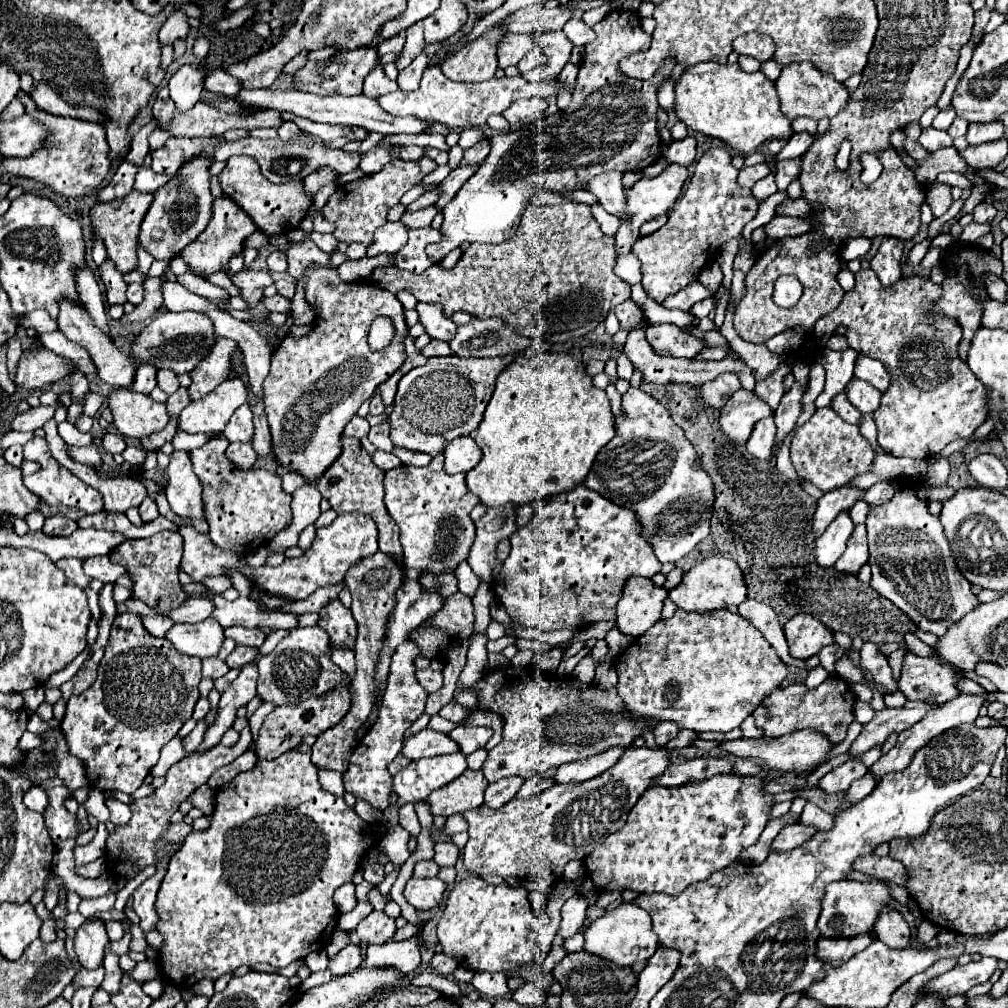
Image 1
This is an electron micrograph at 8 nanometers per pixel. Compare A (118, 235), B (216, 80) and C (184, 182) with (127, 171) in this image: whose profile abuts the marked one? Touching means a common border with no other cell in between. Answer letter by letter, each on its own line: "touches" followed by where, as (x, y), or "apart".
A: touches (117, 198)
B: apart
C: apart

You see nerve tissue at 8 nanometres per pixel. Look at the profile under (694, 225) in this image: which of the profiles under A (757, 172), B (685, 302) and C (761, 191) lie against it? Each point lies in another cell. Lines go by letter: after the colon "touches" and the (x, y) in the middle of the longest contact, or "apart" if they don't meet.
A: touches (739, 184)
B: touches (679, 291)
C: touches (754, 196)

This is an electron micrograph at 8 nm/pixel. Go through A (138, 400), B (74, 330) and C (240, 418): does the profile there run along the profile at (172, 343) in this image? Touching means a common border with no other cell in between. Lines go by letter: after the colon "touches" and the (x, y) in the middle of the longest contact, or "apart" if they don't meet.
A: apart
B: touches (133, 356)
C: apart

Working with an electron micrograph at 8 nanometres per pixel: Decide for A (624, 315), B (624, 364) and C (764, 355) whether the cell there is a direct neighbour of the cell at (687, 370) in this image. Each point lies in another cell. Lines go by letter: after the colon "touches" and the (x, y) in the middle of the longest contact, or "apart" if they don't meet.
A: touches (626, 338)
B: touches (629, 359)
C: touches (749, 367)

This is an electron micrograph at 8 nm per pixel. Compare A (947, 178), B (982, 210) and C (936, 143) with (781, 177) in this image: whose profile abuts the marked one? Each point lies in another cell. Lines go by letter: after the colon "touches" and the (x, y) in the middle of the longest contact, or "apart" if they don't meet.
A: apart
B: apart
C: apart

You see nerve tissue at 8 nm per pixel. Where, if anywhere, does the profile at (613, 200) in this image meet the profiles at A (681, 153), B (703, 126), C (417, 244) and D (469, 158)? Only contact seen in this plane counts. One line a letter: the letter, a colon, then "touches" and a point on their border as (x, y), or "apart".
A: apart
B: apart
C: apart
D: apart

